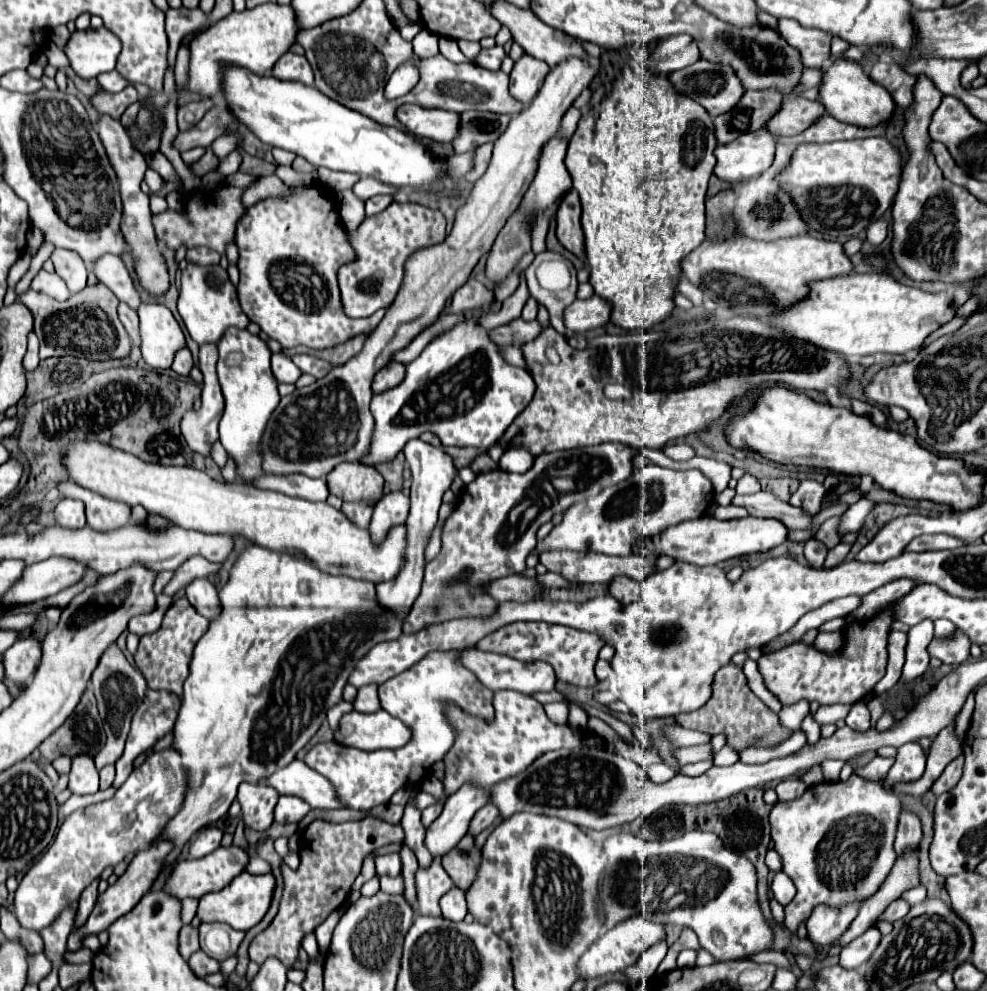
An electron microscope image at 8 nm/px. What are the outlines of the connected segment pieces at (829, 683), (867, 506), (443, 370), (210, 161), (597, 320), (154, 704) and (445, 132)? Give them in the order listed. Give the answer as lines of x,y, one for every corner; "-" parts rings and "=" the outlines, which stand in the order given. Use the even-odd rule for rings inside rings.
891,609
863,621
853,621
843,629
843,645
835,653
819,651
805,643
793,643
783,651
761,655
759,671
767,689
781,701
781,705
793,705
801,699
817,701
819,705
855,703
863,699
883,679
887,667
887,639
893,625
=
859,499
855,505
851,505
847,509
847,513
841,517
841,523
839,523
839,535
845,535
847,531
859,531
865,517
873,511
875,503
869,501
869,499
=
481,313
469,315
471,321
439,335
415,361
407,363
407,375
397,387
373,395
371,413
375,429
369,451
359,463
373,467
393,461
409,439
425,431
435,433
445,447
471,445
489,449
531,403
535,391
531,375
527,369
503,361
499,347
487,337
487,331
473,323
477,317
=
207,149
207,153
199,159
199,161
195,161
193,165
191,165
191,171
193,173
197,173
197,175
205,175
205,173
209,173
211,169
215,169
219,165
219,161
217,161
217,157
211,153
211,149
=
593,295
589,299
575,299
565,309
565,325
571,333
587,333
607,325
611,319
609,301
=
147,689
147,695
145,695
143,703
139,705
139,709
137,709
137,713
135,713
135,717
133,717
125,751
123,751
123,755
119,757
119,761
115,763
115,767
117,767
117,777
115,777
115,781
113,781
113,787
121,787
121,785
125,783
125,779
127,779
127,777
131,775
131,771
133,771
133,761
135,761
137,755
149,751
159,739
163,739
163,737
173,729
173,723
175,723
175,719
177,719
179,705
181,705
179,695
169,693
169,691
151,691
151,689
=
403,105
397,109
397,117
411,133
439,143
451,143
459,135
459,113
455,111

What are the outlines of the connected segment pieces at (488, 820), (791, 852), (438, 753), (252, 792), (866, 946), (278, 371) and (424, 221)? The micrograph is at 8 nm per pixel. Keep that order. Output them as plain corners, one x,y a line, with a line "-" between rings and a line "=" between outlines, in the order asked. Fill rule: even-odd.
487,803
485,807
481,807
481,809
473,815
467,833
469,833
469,835
479,835
479,833
481,833
483,829
487,829
497,817
499,817
499,813
495,811
495,807
491,807
491,805
=
853,773
845,783
817,783
807,787
807,791
795,801
779,801
773,805
769,813
771,839
775,843
775,851
781,857
783,873
791,877
797,887
797,895
789,905
785,905
785,925
791,933
797,931
797,925
805,921
813,907
819,903
849,903
851,899
867,899
871,897
891,871
895,863
893,839
895,839
895,823
899,819
901,799
891,791
885,791
883,785
857,785
857,775
=
431,651
419,663
415,663
415,667
409,667
407,671
391,677
387,683
379,685
381,707
412,730
407,745
399,749
361,751
343,747
335,741
325,741
307,751
303,761
335,783
339,799
343,799
347,807
371,809
385,805
399,787
415,787
427,777
431,765
445,757
455,739
449,723
443,719
443,703
455,703
477,717
493,719
493,691
487,689
461,663
459,653
461,651
=
241,783
237,801
241,803
241,817
245,827
253,831
267,831
273,823
273,809
279,793
265,783
=
877,927
867,929
863,935
859,935
859,939
853,939
847,947
841,949
841,965
845,969
857,969
863,965
879,945
879,939
881,933
=
281,353
271,357
271,371
279,383
295,383
301,377
299,367
295,367
295,363
=
391,203
385,211
365,217
357,231
349,233
355,249
355,261
345,263
339,269
339,287
343,309
347,317
369,317
377,309
389,307
399,291
403,279
405,259
421,249
443,243
445,239
445,217
437,209
429,209
417,203

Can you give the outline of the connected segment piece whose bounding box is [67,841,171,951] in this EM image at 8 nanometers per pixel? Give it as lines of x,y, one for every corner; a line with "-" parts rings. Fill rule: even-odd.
167,841
157,843
157,847
149,847
149,849
139,851
139,853
135,855
135,859
129,863
127,871
117,879
117,883
109,885
107,891
97,897
97,903
95,903
89,919
83,923
83,927
79,927
77,931
71,931
69,941
67,941
67,949
69,949
69,951
79,951
79,949
83,947
83,939
85,939
87,935
99,935
99,933
105,931
113,921
117,921
121,915
129,913
129,911
141,901
141,897
151,889
155,877
157,877
159,871
161,871
163,859
165,859
165,855
167,855
169,851
171,851
171,843
167,843

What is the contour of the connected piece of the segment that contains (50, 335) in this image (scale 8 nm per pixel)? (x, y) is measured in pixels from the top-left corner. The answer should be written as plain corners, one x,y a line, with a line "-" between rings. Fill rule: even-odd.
87,285
83,291
71,295
67,301
55,301
49,295
27,291
21,295
21,303
27,305
35,317
35,333
41,343
41,359
47,357
83,357
89,361
107,361
107,359
125,359
131,353
131,341
125,327
119,323
117,305
119,299
103,287

